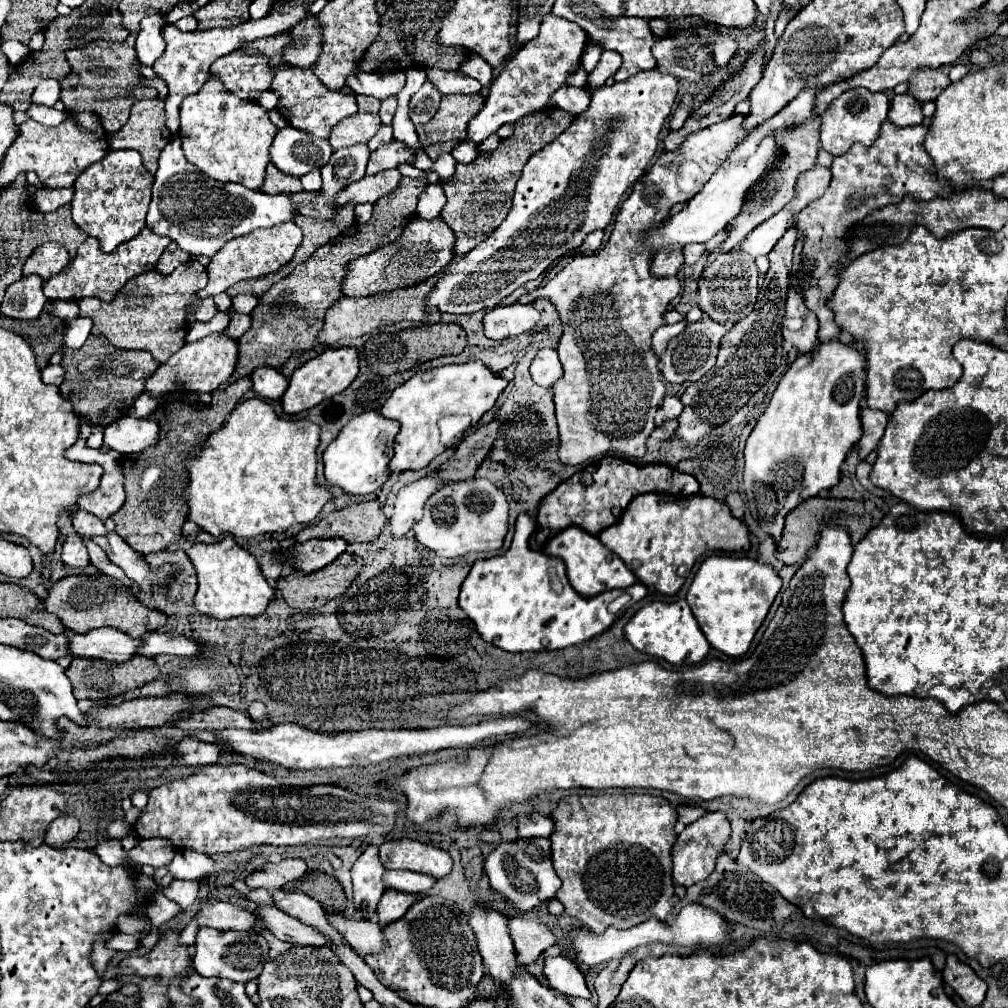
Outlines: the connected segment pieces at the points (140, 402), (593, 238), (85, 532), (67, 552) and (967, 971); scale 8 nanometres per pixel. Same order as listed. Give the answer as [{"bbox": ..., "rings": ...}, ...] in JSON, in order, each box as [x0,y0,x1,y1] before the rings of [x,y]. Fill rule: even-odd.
[{"bbox":[132,391,161,418],"rings":[[[144,391],[135,400],[133,404],[134,412],[132,415],[136,418],[144,418],[154,412],[159,406],[161,406],[159,400],[150,396],[149,392]]]},{"bbox":[579,232,603,254],"rings":[[[591,232],[591,236],[587,236],[587,240],[583,242],[583,246],[579,248],[581,254],[595,254],[603,244],[603,232]]]},{"bbox":[71,510,107,538],"rings":[[[83,510],[73,512],[71,520],[73,520],[73,528],[75,528],[75,532],[81,534],[81,536],[89,536],[89,538],[93,538],[93,536],[105,536],[105,534],[107,534],[105,524],[103,524],[97,516],[91,516],[89,512],[83,512]]]},{"bbox":[63,534,89,568],"rings":[[[71,534],[65,538],[63,544],[63,562],[69,566],[79,566],[85,568],[89,564],[89,554],[83,544],[83,540],[77,534]]]},{"bbox":[943,954,987,1006],"rings":[[[955,954],[947,958],[947,966],[943,970],[943,980],[949,984],[969,1006],[979,1006],[985,998],[987,984],[971,970],[971,966],[957,960]]]}]

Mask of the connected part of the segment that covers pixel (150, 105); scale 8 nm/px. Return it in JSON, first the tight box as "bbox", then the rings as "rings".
{"bbox":[109,98,171,174],"rings":[[[153,98],[153,100],[139,100],[137,104],[133,104],[127,124],[117,134],[109,136],[109,146],[113,150],[123,148],[137,150],[143,158],[145,168],[151,174],[155,174],[159,154],[169,140],[171,132],[167,128],[165,104],[159,104]]]}

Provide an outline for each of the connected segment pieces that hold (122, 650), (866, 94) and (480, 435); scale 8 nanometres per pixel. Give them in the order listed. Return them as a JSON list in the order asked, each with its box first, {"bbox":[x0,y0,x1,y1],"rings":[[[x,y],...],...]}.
[{"bbox":[69,628,141,662],"rings":[[[97,628],[87,634],[69,636],[71,652],[79,658],[103,658],[111,662],[127,662],[137,654],[141,638],[131,638],[115,628]]]},{"bbox":[821,88,889,156],"rings":[[[865,88],[847,90],[843,96],[839,96],[831,104],[831,108],[823,116],[823,126],[821,126],[821,146],[823,146],[823,150],[831,152],[833,156],[841,156],[855,142],[871,146],[881,134],[881,124],[887,118],[887,112],[889,112],[889,96],[887,94],[873,94]]]},{"bbox":[435,422,499,482],"rings":[[[489,422],[481,426],[477,432],[469,434],[453,452],[453,456],[443,462],[435,472],[439,474],[441,480],[453,482],[453,480],[467,480],[475,476],[477,466],[483,462],[487,452],[491,450],[495,438],[497,438],[499,424]]]}]

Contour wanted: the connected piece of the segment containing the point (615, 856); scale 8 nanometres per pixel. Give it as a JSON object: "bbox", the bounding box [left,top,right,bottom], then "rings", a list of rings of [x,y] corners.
{"bbox":[551,794,677,934],"rings":[[[593,794],[593,796],[565,796],[551,812],[555,822],[551,840],[553,868],[563,880],[555,898],[565,906],[565,912],[579,920],[581,926],[593,934],[603,934],[609,926],[633,928],[649,918],[667,920],[671,912],[673,878],[671,878],[671,846],[677,840],[673,832],[677,810],[665,800],[647,794]]]}

